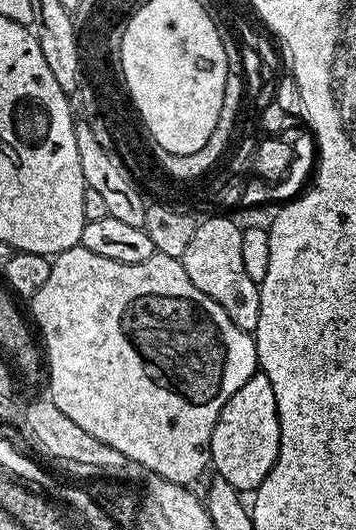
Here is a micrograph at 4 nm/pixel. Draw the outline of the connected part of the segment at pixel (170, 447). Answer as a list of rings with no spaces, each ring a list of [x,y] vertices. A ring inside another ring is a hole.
[[[81,245],[71,247],[51,259],[49,277],[45,280],[45,285],[37,289],[29,306],[35,314],[34,326],[37,331],[39,326],[38,334],[41,339],[43,334],[43,339],[47,342],[45,363],[46,366],[47,363],[51,366],[49,398],[57,409],[61,409],[61,413],[65,413],[65,417],[69,417],[69,421],[81,425],[85,433],[93,433],[97,441],[105,441],[105,445],[117,449],[117,453],[131,460],[132,464],[139,466],[140,463],[145,470],[151,471],[147,473],[160,479],[191,485],[203,470],[208,470],[211,434],[217,425],[221,409],[225,409],[229,397],[233,397],[233,393],[237,393],[237,389],[241,389],[241,385],[245,385],[245,381],[249,381],[249,377],[253,377],[259,371],[259,358],[254,334],[237,329],[237,325],[229,321],[229,313],[225,313],[225,309],[221,309],[221,305],[213,301],[213,297],[205,297],[205,293],[201,293],[201,289],[197,289],[197,285],[189,281],[189,273],[185,273],[182,259],[156,253],[153,257],[149,257],[149,261],[141,261],[137,265],[125,265],[121,261],[109,261],[109,257],[97,257],[97,253],[89,253],[89,249]]]

